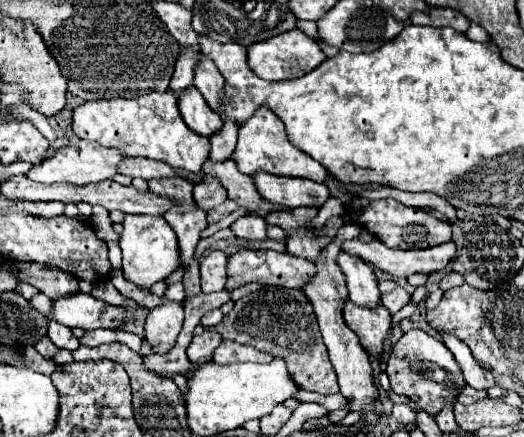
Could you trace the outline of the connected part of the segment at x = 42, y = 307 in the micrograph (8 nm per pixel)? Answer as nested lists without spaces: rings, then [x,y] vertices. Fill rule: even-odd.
[[[35,293],[35,295],[33,295],[33,299],[31,299],[29,303],[31,303],[31,307],[33,307],[33,309],[41,311],[43,315],[45,315],[45,313],[51,313],[51,311],[49,311],[49,307],[51,307],[51,305],[49,305],[49,303],[51,303],[51,299],[49,299],[47,295],[43,295],[43,293]]]

